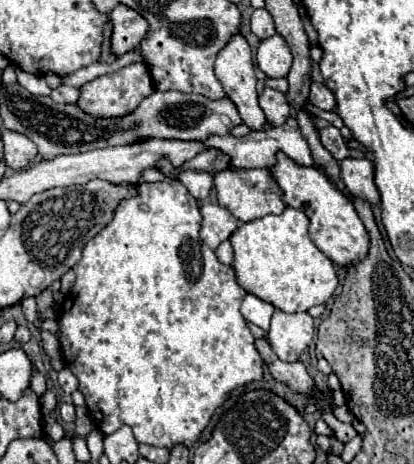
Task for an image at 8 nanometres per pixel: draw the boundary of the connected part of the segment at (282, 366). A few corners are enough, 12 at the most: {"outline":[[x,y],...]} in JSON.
{"outline":[[256,342],[274,380],[308,394],[314,380],[302,362],[282,362],[268,342]]}

